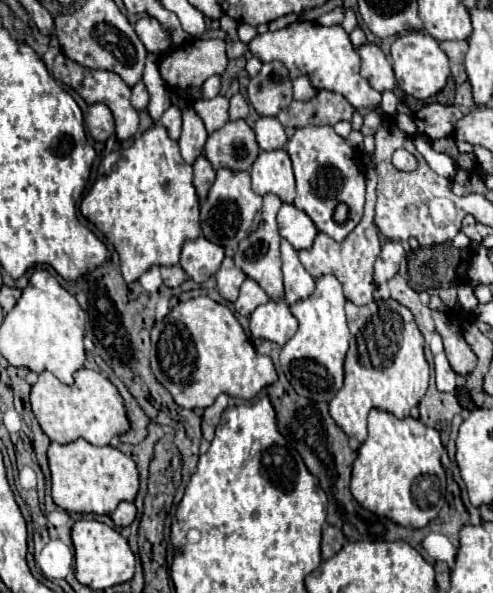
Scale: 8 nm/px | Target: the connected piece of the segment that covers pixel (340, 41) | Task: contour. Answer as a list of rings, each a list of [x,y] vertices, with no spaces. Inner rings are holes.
[[[315,21],[293,23],[285,29],[257,35],[249,43],[249,51],[263,63],[273,59],[285,63],[285,67],[291,73],[291,79],[299,75],[309,75],[311,83],[317,89],[327,89],[343,95],[355,109],[363,109],[363,107],[375,109],[381,105],[381,93],[375,91],[369,85],[369,81],[361,77],[359,73],[361,57],[349,39],[349,33],[341,25],[323,27],[323,25],[317,25]]]

